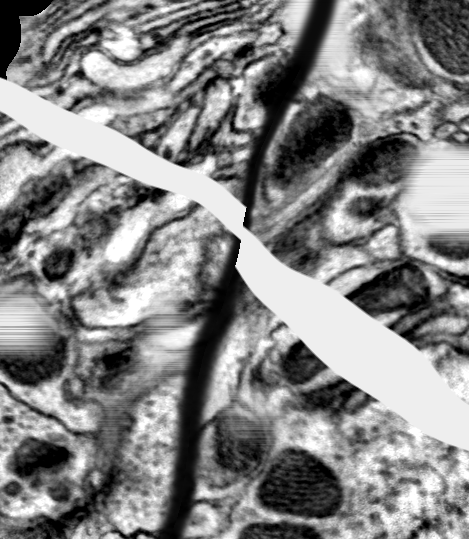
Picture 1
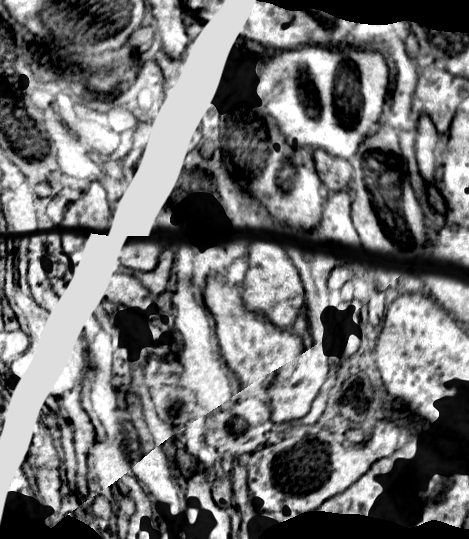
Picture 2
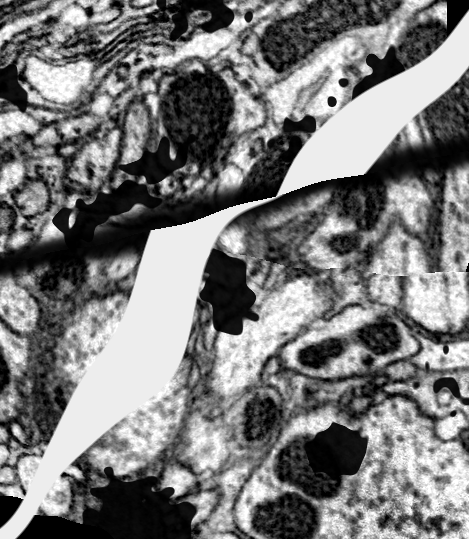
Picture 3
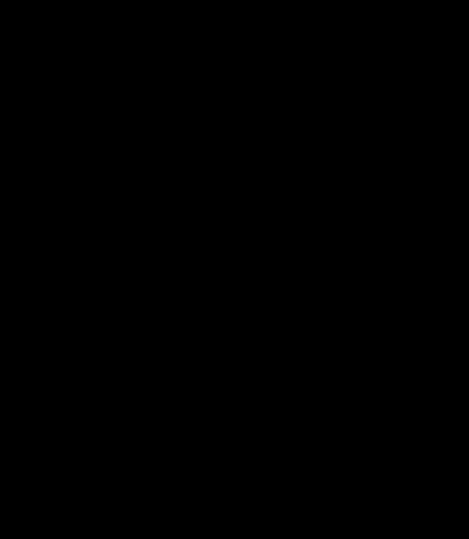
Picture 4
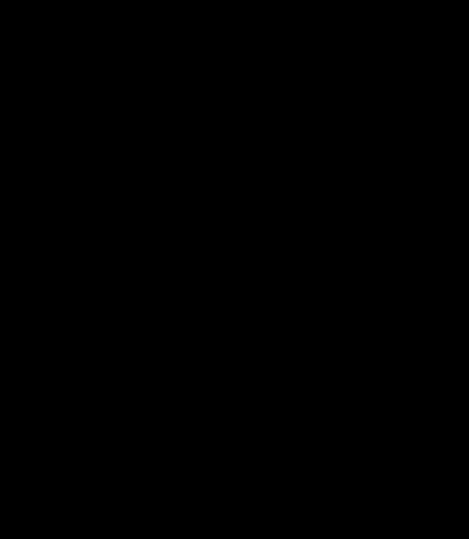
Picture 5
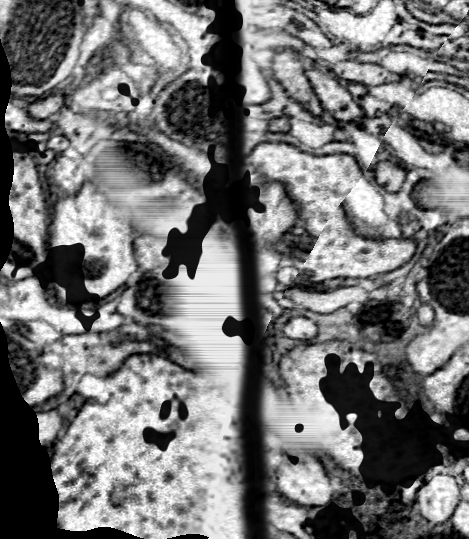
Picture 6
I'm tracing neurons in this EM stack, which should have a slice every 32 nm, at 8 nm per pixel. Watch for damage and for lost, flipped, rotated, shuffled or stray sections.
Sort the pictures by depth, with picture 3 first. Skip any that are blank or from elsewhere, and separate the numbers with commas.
3, 6, 1, 2

